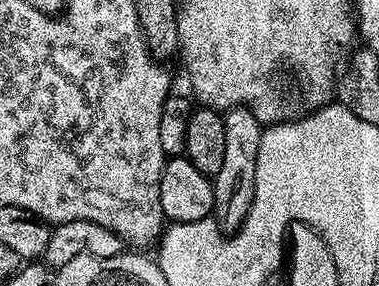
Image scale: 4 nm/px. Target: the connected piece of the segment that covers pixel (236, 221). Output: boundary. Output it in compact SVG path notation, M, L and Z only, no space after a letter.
M233 107L223 112L223 116L226 125L226 153L222 160L222 169L218 169L212 179L212 209L217 228L224 233L235 233L244 224L244 218L250 213L250 205L254 201L254 173L262 124L256 120L254 113L244 107Z

